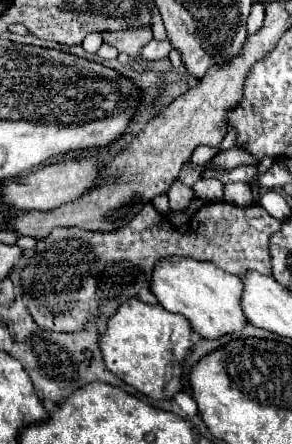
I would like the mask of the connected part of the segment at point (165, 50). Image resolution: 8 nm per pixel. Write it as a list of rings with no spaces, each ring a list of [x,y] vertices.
[[[151,40],[145,48],[143,48],[143,58],[145,60],[159,60],[165,58],[171,52],[171,42],[165,40]]]

